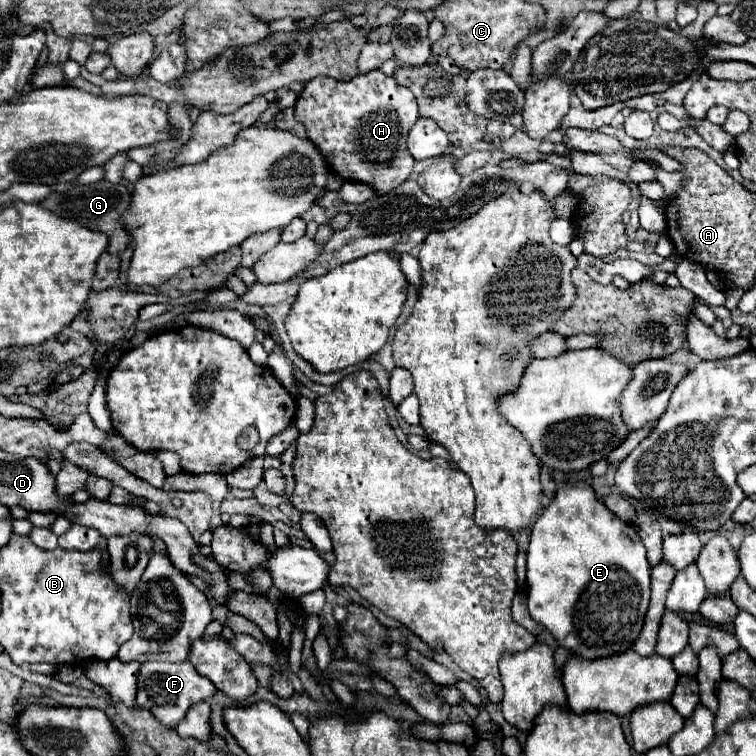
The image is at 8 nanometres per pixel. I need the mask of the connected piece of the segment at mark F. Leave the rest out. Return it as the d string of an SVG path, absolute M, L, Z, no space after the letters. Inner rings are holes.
M188 660L176 662L176 664L174 662L144 662L140 666L140 674L138 674L136 704L152 710L152 714L158 718L160 724L172 728L172 726L176 726L176 722L180 722L180 718L184 718L184 714L188 712L188 706L192 706L192 702L208 700L214 692L216 692L216 688L212 686L212 682L208 682L208 678L198 674L196 668L192 666L192 662L188 662Z

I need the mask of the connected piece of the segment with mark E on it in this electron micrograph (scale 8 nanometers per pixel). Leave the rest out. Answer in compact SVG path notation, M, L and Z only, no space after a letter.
M588 482L558 484L556 496L536 518L526 552L528 612L554 634L558 646L574 650L574 654L588 660L632 648L632 642L642 630L650 602L650 564L636 526L616 518Z

